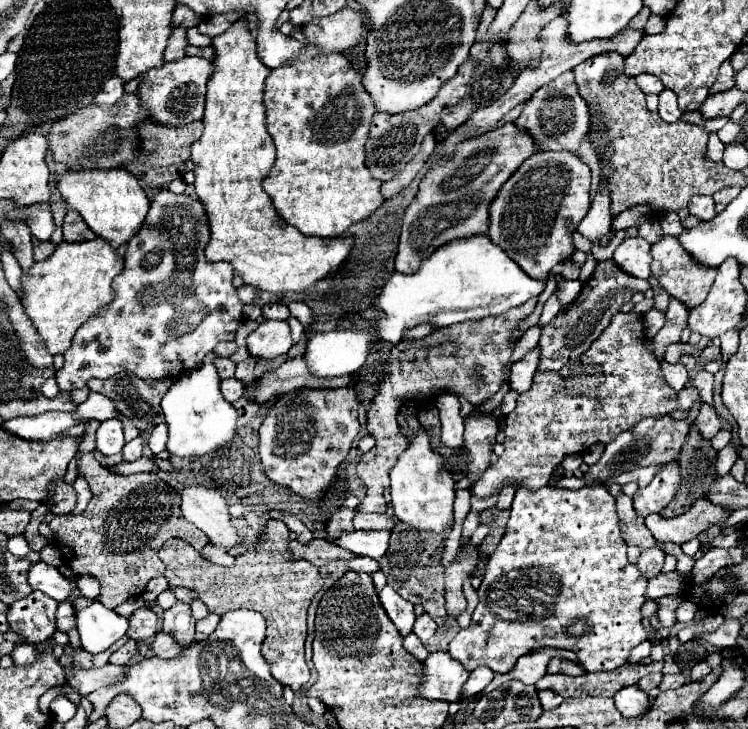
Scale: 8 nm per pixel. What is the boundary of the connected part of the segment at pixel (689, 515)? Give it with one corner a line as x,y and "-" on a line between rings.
700,500
694,508
690,508
682,516
674,518
662,518
658,514
648,516
646,526
658,542
682,546
684,542
694,540
698,534
706,532
710,526
720,526
730,514
732,514
730,508
714,506
708,500

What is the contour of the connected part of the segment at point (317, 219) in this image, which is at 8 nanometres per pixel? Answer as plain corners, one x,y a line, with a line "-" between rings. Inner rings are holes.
304,46
300,50
300,54
296,54
294,60
290,60
288,64
284,66
278,66
270,72
268,80
266,80
266,92
264,92
264,104
266,104
266,130
268,134
272,136
272,142
276,146
276,162
272,166
272,170
268,172
268,176
264,178
262,182
262,188
264,192
270,196
272,200
272,206
276,208
276,212
282,216
284,222
288,222
290,226
294,226
296,230
300,230
302,234
306,236
318,236
318,238
338,238
342,236
352,224
356,222
362,222
364,218
368,218
374,210
378,210
384,202
382,194
380,194
380,180
376,180
370,170
366,170
366,140
368,140
368,132
370,132
370,122
372,122
372,116
376,114
376,104
374,100
370,98
370,94
366,92
366,88
362,86
362,74
358,74
350,60
342,54
342,52
320,52
316,46

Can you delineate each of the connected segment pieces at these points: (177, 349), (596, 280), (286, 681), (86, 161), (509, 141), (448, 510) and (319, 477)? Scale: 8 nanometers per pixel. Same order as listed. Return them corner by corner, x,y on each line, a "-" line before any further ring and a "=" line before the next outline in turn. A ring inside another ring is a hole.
160,190
150,200
150,210
136,236
128,242
126,268
114,278
112,286
116,300
90,318
74,336
72,346
66,350
66,362
56,374
60,390
74,390
86,386
90,378
106,380
122,370
136,372
138,378
176,378
184,370
194,370
202,364
204,356
214,350
218,342
232,342
238,324
242,322
242,302
232,284
234,270
226,262
208,262
204,248
210,242
210,226
204,204
188,194
174,194
-
168,224
176,224
172,230
=
614,260
596,262
594,272
584,284
578,298
564,312
560,312
548,326
542,328
542,336
538,342
540,348
538,370
540,372
560,370
564,364
574,362
604,332
604,328
610,324
612,312
620,312
622,304
626,304
636,292
646,292
648,288
650,288
648,280
626,274
=
272,520
272,526
270,526
262,546
254,544
254,550
244,552
242,556
238,556
236,564
230,566
230,568
222,568
222,566
216,566
216,564
208,562
206,558
200,556
198,550
194,550
186,540
180,540
180,538
170,538
160,548
160,560
166,566
164,576
168,580
168,588
188,586
188,588
196,590
198,598
206,604
206,608
212,614
222,616
228,610
236,610
236,608
248,608
248,610
260,612
266,618
266,638
264,638
264,644
262,644
262,656
268,662
272,676
280,684
290,686
296,692
310,680
310,670
308,670
306,660
304,660
306,612
308,612
312,596
322,588
322,576
320,576
318,566
314,566
314,564
310,564
306,560
292,560
288,544
290,544
290,540
284,536
284,524
278,522
278,520
=
124,94
122,100
112,106
112,110
100,110
98,106
86,106
78,112
52,124
48,140
54,160
66,168
84,166
84,168
120,168
124,162
130,162
138,154
138,140
134,124
146,120
148,112
140,108
136,94
=
504,124
480,138
462,142
456,154
444,164
426,172
414,202
408,206
402,222
402,234
396,256
396,272
414,274
428,254
456,238
468,238
488,230
488,206
500,186
516,168
536,152
536,144
516,124
=
422,430
420,434
410,438
408,448
404,454
400,454
396,466
390,470
390,494
392,494
392,508
394,516
400,522
408,522
410,526
416,526
418,530
428,530
434,534
442,534
450,530
454,524
454,480
446,472
442,464
442,456
432,450
430,446
430,430
=
350,386
336,390
290,390
270,408
258,430
264,472
274,484
315,500
332,483
358,432
358,400

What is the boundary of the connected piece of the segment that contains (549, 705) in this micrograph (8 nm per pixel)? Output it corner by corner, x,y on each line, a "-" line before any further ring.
540,690
538,691
538,698
542,702
542,708
544,710
552,710
552,708
558,708
560,702
564,702
564,698
556,692
550,692
550,690

